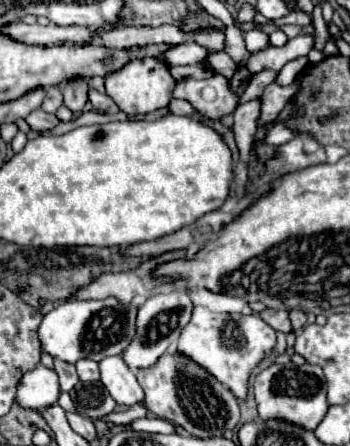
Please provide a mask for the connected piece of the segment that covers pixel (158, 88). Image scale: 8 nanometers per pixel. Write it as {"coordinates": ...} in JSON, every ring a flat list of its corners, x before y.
{"coordinates":[[137,59,127,63,121,71,107,75,105,89,107,89,107,95,127,115,147,115,147,113,165,109,169,105,175,89,175,79,171,77,169,69,163,67,157,59]]}

